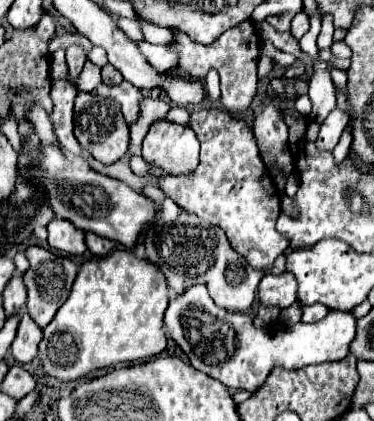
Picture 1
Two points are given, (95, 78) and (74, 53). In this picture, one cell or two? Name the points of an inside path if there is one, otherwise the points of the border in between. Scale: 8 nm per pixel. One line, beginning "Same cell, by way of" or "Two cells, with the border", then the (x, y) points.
Two cells, with the border (76, 85), (77, 78), (81, 75), (82, 69), (84, 68), (84, 65), (87, 63), (87, 61)

